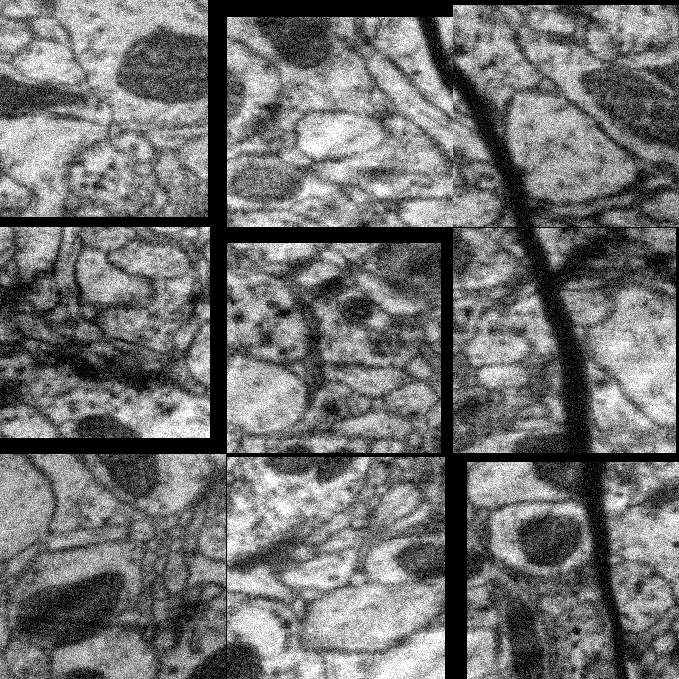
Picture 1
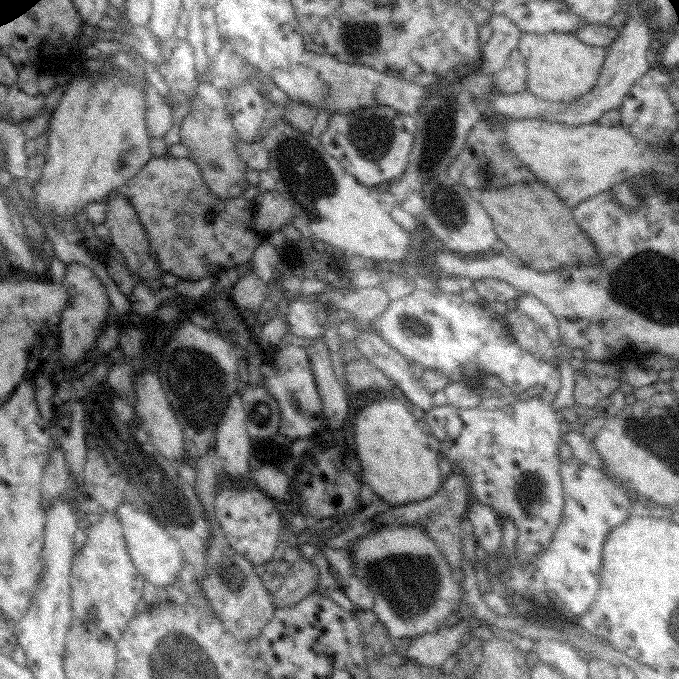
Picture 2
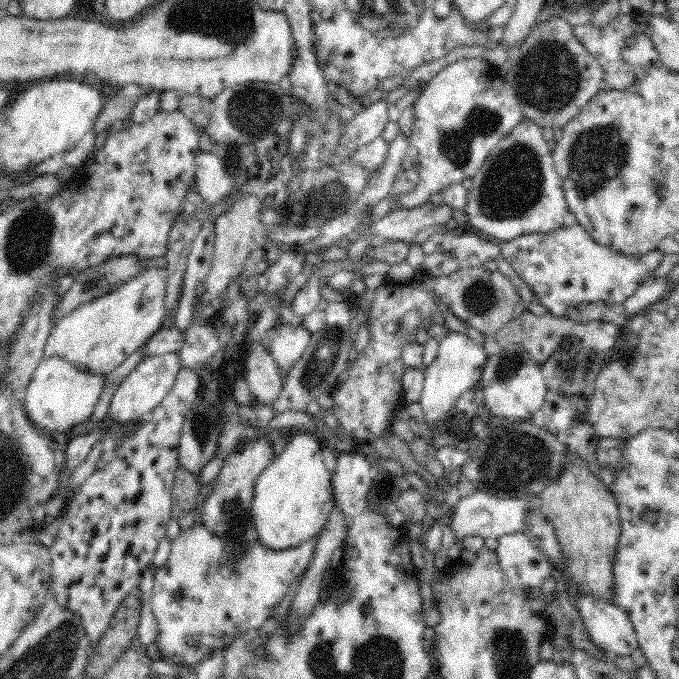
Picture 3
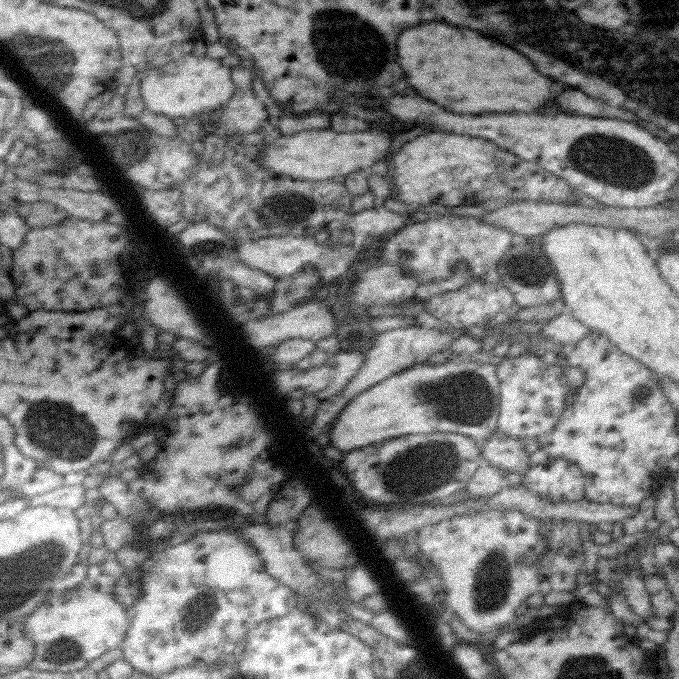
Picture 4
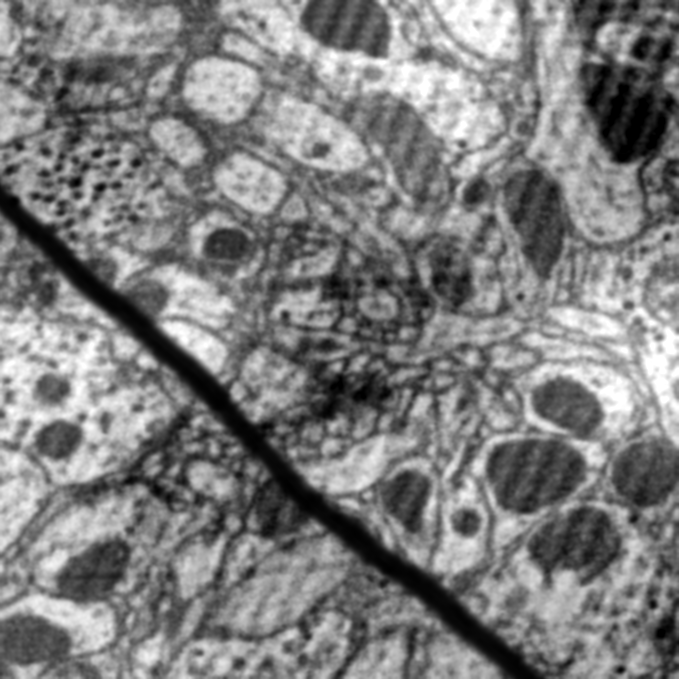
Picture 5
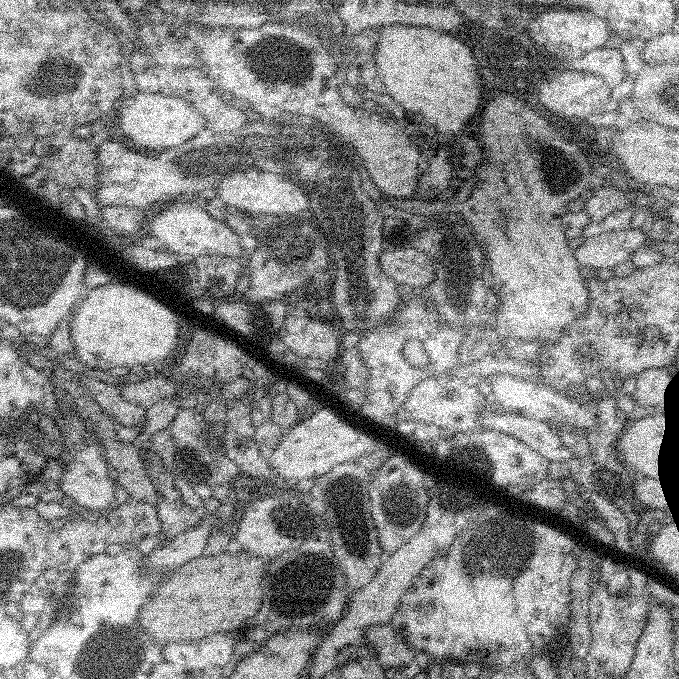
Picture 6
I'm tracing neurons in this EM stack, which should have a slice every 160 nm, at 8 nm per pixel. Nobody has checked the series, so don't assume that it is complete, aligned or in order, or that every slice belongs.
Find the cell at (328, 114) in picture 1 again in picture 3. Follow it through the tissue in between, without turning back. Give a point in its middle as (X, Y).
(60, 393)

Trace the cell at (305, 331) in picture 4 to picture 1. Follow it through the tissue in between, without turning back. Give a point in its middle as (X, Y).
(374, 381)

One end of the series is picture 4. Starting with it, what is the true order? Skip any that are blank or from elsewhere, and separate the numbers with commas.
4, 1, 2, 6, 5, 3

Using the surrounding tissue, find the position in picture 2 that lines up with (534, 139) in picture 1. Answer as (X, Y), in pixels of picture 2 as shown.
(3, 340)

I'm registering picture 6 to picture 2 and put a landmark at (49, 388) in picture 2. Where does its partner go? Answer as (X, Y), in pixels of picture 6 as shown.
(373, 113)

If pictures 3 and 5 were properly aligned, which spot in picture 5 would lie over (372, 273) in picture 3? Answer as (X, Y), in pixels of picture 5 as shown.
(401, 367)

